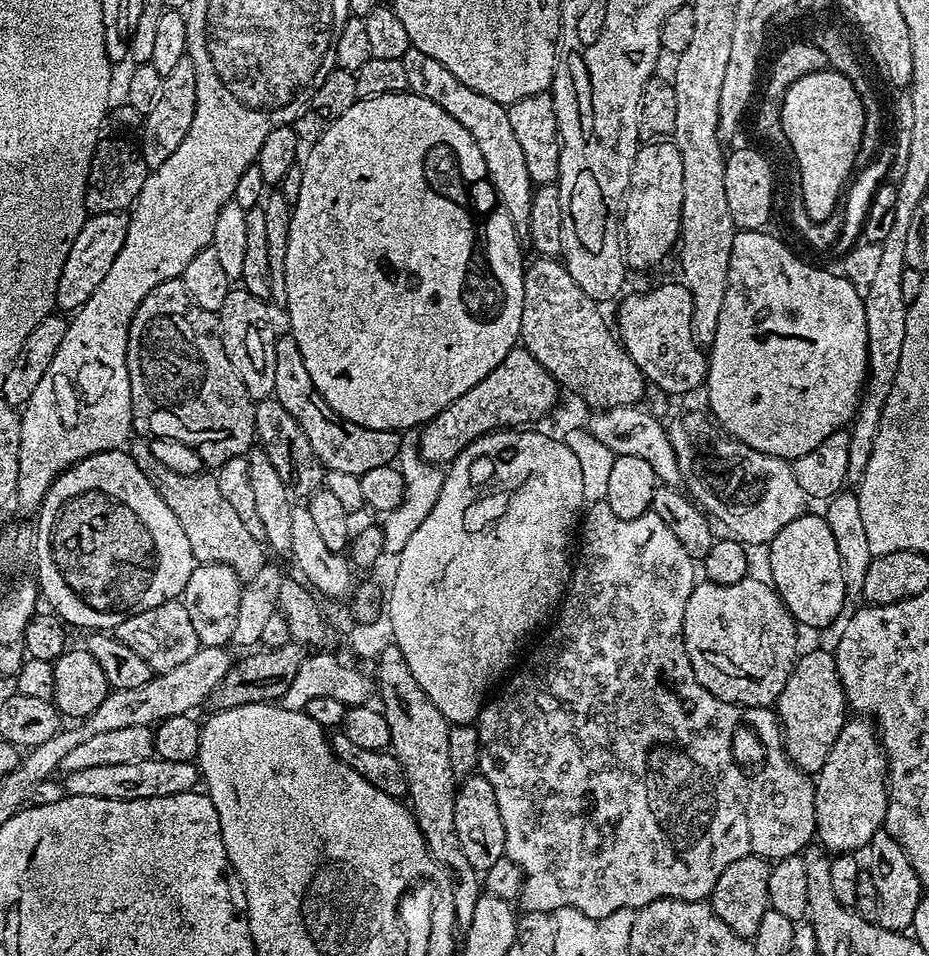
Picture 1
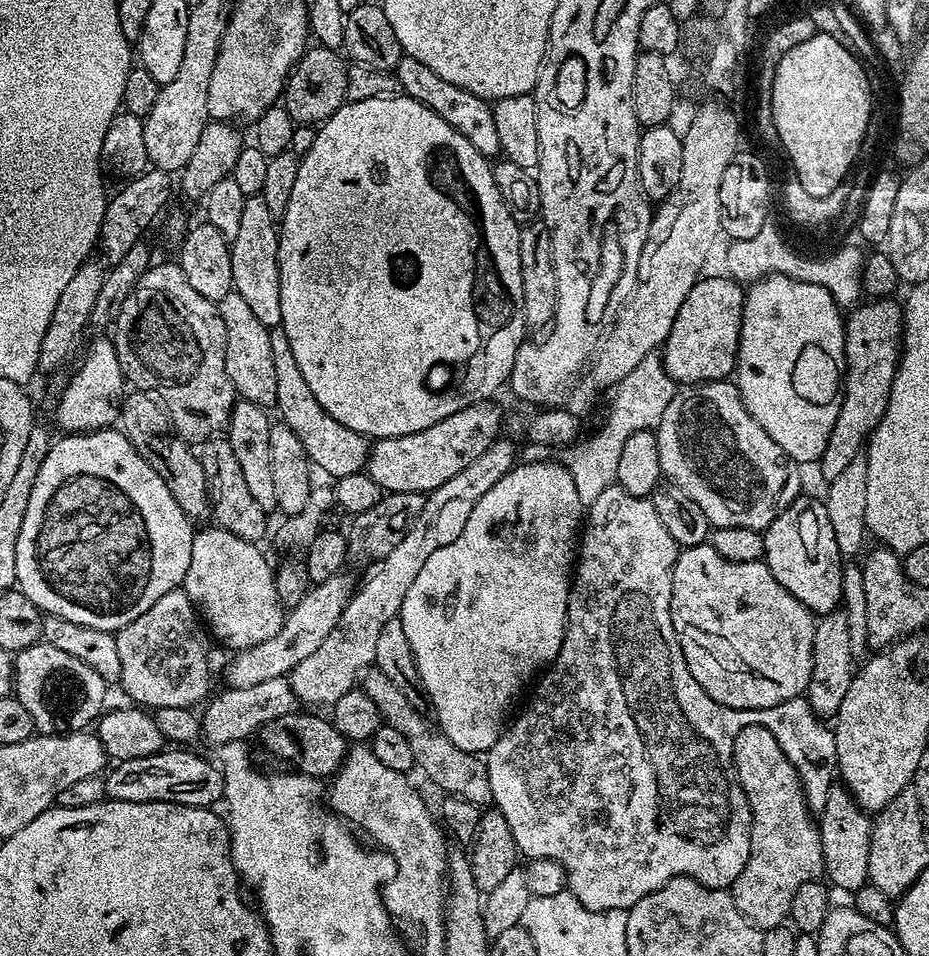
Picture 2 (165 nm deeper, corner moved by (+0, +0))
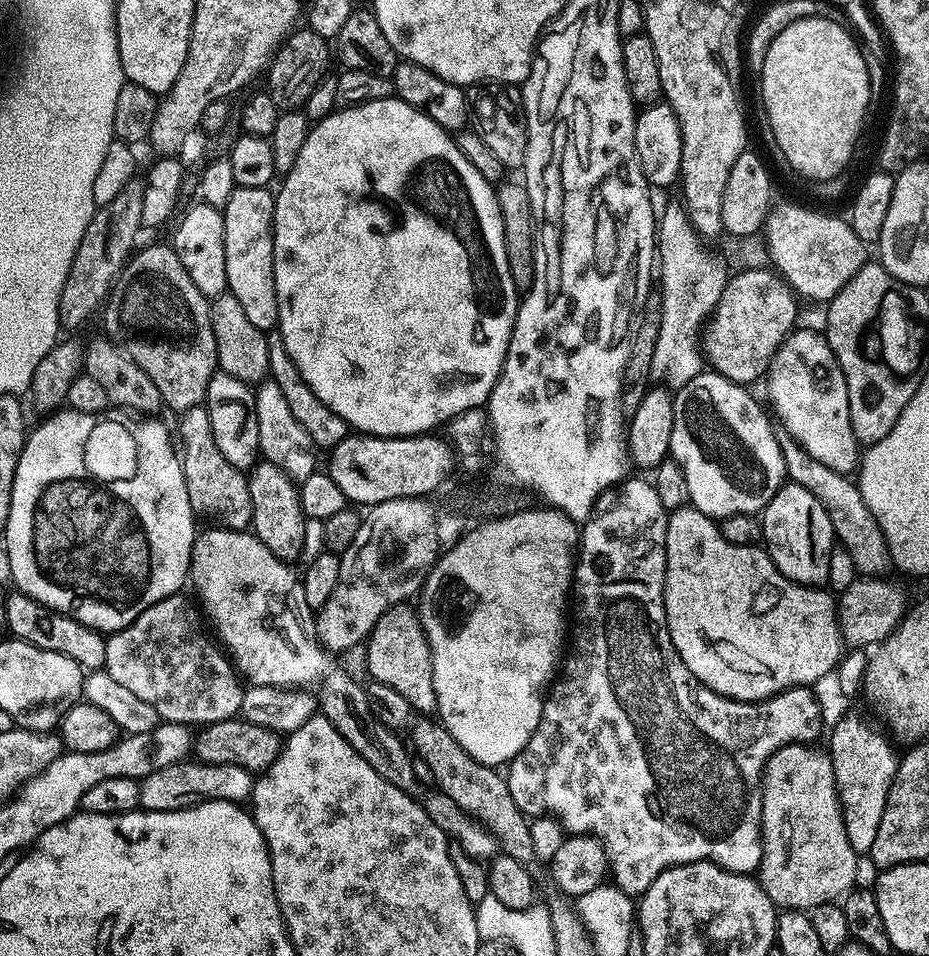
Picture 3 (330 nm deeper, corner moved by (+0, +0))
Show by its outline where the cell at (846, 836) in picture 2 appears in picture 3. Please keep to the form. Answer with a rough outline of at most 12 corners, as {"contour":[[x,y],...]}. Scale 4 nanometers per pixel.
{"contour":[[844,716],[826,744],[846,838],[871,853],[898,763],[893,741]]}

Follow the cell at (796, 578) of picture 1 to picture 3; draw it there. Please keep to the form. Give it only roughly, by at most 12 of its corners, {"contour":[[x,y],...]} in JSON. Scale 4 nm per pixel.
{"contour":[[783,484],[763,547],[787,580],[827,585],[834,533],[822,502]]}

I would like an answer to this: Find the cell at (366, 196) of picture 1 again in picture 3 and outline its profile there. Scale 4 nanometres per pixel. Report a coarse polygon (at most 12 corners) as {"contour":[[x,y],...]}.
{"contour":[[405,100],[313,123],[274,206],[306,386],[369,436],[488,403],[496,188]]}

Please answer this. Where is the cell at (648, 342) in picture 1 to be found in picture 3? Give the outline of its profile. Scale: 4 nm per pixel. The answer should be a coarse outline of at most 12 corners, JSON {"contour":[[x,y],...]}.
{"contour":[[775,271],[729,275],[702,329],[711,371],[752,386],[797,327]]}

